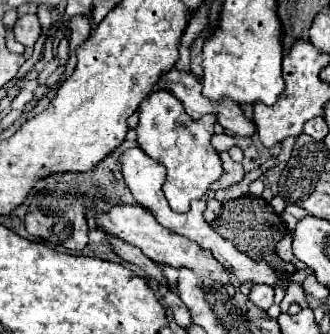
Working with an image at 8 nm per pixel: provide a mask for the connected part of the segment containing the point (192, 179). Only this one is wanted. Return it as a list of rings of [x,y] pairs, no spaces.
[[[166,90],[152,92],[138,106],[138,126],[136,126],[136,142],[138,146],[154,160],[162,162],[168,168],[168,178],[162,186],[162,192],[174,212],[186,212],[190,200],[202,198],[212,182],[216,182],[222,174],[222,164],[218,152],[212,148],[210,140],[214,136],[214,114],[206,114],[206,118],[192,120],[182,102]]]

